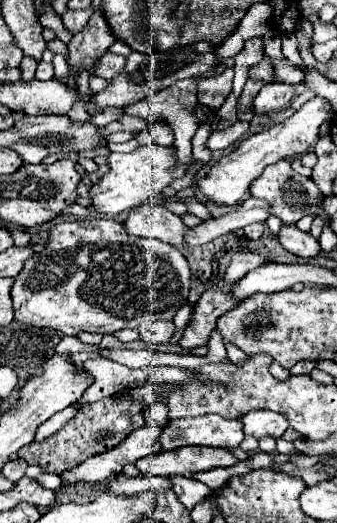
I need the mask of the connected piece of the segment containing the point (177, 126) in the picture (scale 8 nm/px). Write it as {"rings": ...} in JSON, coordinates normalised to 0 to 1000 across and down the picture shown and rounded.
{"rings":[[[573,151],[531,155],[507,170],[484,170],[478,178],[460,178],[430,193],[442,193],[442,228],[478,224],[513,247],[519,254],[513,281],[531,293],[525,300],[537,308],[561,304],[567,262],[596,239],[573,220],[573,205],[585,201],[585,159]]]}

